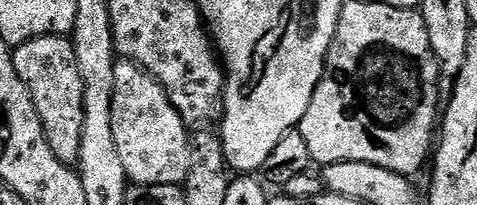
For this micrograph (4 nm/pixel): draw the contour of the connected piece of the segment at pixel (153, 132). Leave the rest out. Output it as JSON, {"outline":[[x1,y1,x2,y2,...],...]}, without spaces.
{"outline":[[122,58,116,59,113,70,113,142,117,142,117,155,125,166,125,174,132,185,177,184,187,178,189,166,189,128,173,106,169,94,140,64]]}

